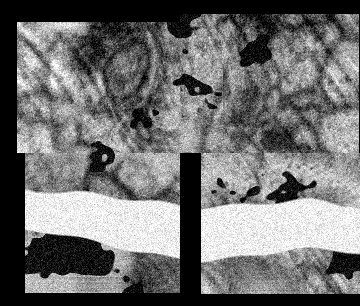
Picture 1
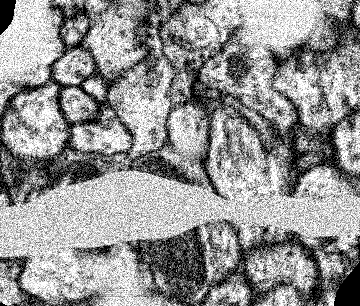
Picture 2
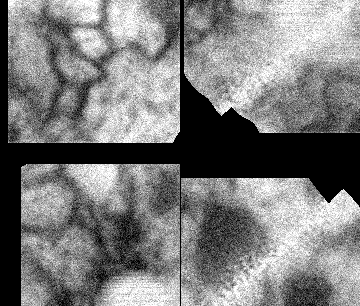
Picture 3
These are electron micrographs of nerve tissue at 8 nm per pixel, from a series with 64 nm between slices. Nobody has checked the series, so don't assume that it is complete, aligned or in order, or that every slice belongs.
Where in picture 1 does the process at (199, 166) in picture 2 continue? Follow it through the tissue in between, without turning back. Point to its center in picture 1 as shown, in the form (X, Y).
(266, 261)

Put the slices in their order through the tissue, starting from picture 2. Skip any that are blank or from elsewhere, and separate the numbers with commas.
2, 3, 1

